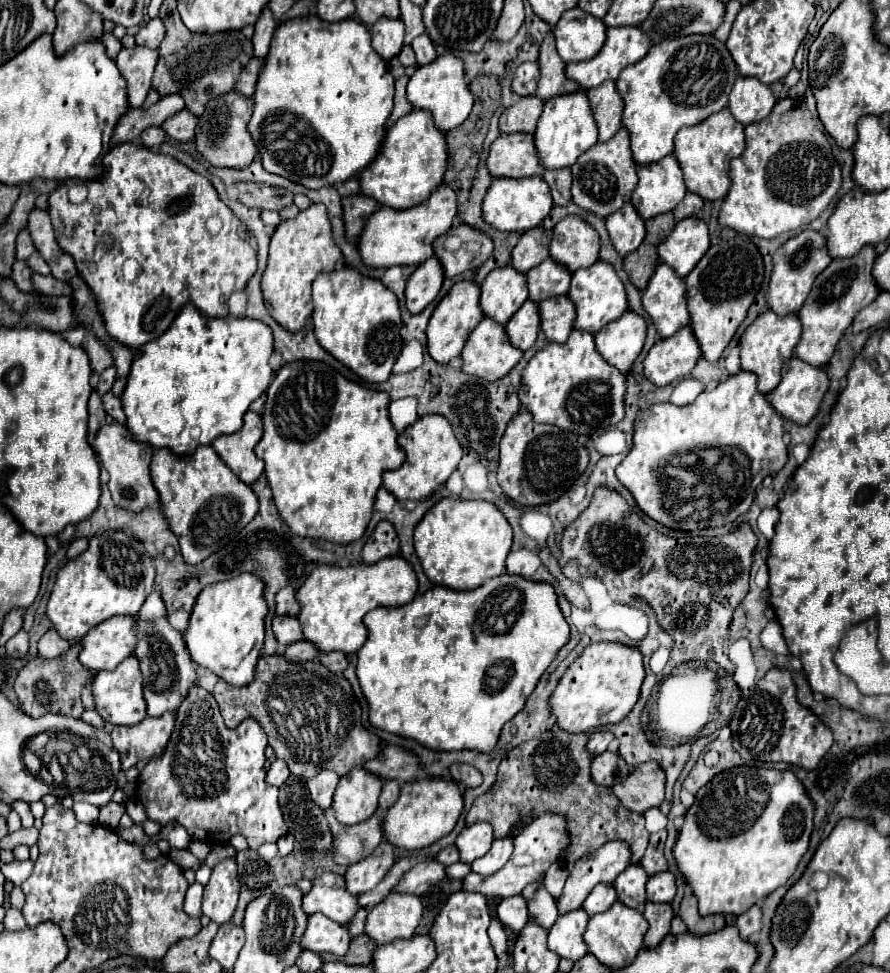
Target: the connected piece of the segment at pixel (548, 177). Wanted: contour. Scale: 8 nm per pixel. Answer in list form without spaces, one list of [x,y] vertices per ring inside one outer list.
[[[548,170],[542,174],[542,178],[550,186],[556,206],[566,206],[572,200],[572,194],[570,194],[572,174],[570,174],[570,170]]]

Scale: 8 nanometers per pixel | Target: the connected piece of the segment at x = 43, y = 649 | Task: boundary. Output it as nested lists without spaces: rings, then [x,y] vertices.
[[[52,628],[48,634],[42,636],[42,640],[38,642],[38,656],[40,658],[46,658],[46,660],[52,660],[56,656],[62,656],[64,652],[68,652],[70,648],[70,642],[60,638],[58,632]]]

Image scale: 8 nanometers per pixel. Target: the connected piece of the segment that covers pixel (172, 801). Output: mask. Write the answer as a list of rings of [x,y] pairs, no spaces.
[[[194,688],[178,708],[176,726],[166,746],[166,752],[150,760],[140,774],[138,782],[140,804],[144,806],[148,818],[158,822],[160,826],[166,826],[170,822],[182,824],[192,840],[204,842],[212,840],[214,844],[220,844],[228,842],[234,834],[244,834],[252,850],[260,848],[264,842],[276,842],[288,832],[288,828],[278,804],[278,788],[268,786],[264,782],[266,746],[268,746],[266,732],[262,730],[262,726],[258,726],[258,722],[248,718],[236,730],[226,728],[214,696],[202,688]]]

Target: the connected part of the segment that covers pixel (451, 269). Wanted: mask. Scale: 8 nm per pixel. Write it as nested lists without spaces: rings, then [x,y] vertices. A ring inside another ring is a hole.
[[[466,224],[450,228],[438,240],[434,240],[434,254],[438,256],[446,278],[454,278],[464,270],[482,266],[482,262],[490,258],[492,250],[494,244],[490,238]]]

